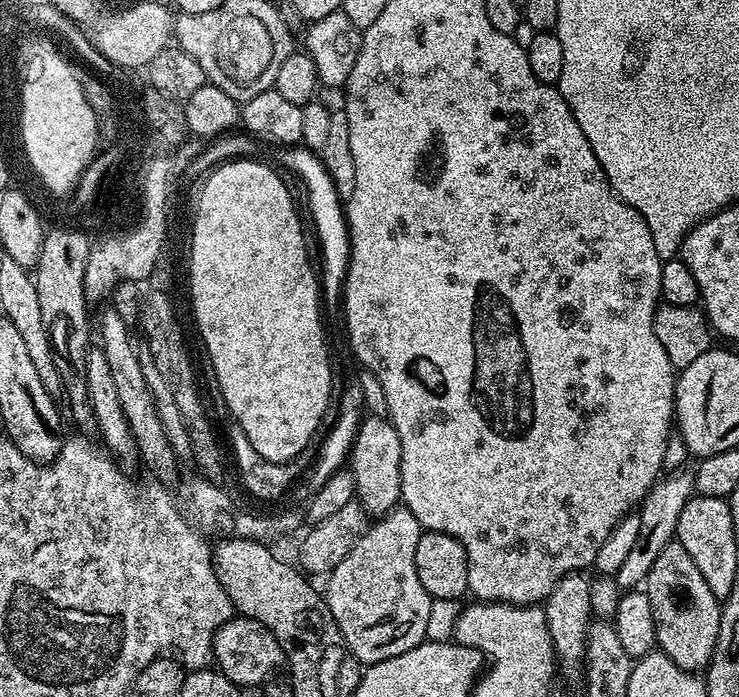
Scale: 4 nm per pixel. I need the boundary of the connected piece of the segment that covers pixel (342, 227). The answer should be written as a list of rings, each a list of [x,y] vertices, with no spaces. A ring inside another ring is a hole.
[[[292,146],[287,149],[284,164],[292,172],[300,175],[304,188],[308,191],[308,204],[312,207],[312,220],[316,223],[316,236],[320,239],[320,248],[324,251],[324,272],[322,268],[322,300],[325,305],[339,305],[342,300],[342,285],[348,271],[348,222],[340,195],[330,182],[319,155],[309,152],[303,146]]]

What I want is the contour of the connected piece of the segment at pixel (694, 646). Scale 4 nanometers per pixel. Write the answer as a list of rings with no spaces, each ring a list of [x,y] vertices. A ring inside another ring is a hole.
[[[675,542],[666,546],[658,554],[646,581],[646,591],[650,598],[650,610],[654,610],[654,630],[659,651],[671,658],[678,667],[693,674],[707,669],[714,654],[714,642],[718,642],[721,601],[710,594],[706,578],[694,566],[690,554]]]

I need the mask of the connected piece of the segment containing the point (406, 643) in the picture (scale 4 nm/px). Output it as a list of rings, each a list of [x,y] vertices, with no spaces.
[[[397,506],[373,524],[373,528],[363,529],[346,558],[326,580],[328,608],[338,622],[346,646],[364,666],[406,654],[406,650],[425,643],[434,607],[414,562],[422,531],[418,518],[408,508]]]

